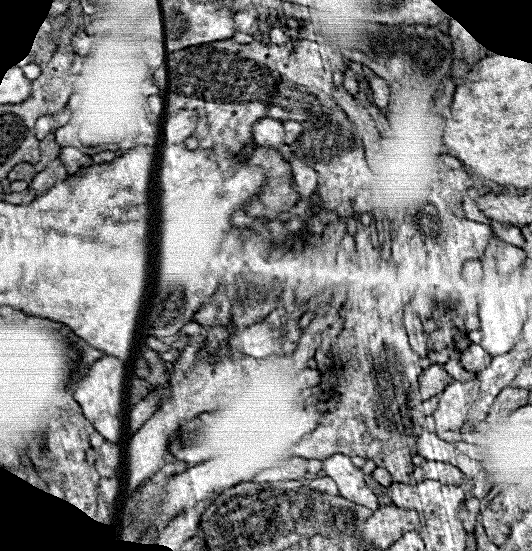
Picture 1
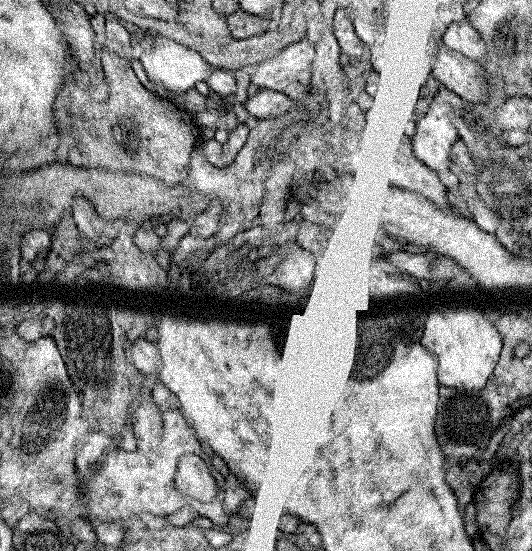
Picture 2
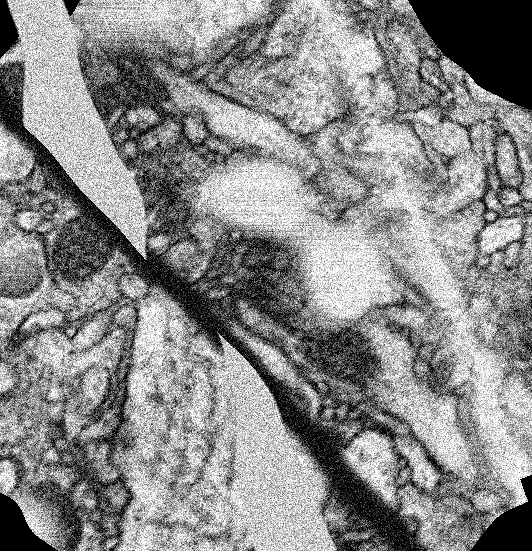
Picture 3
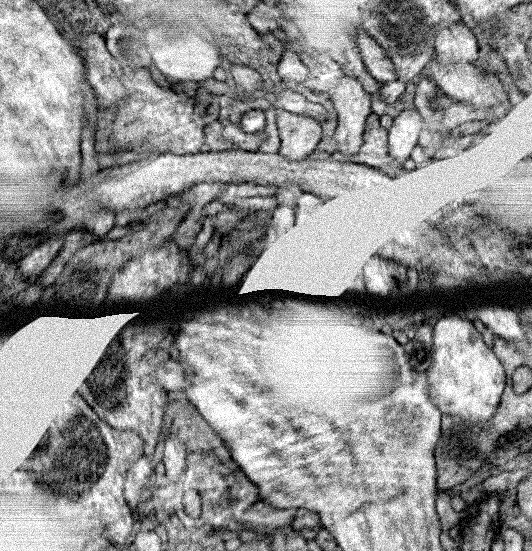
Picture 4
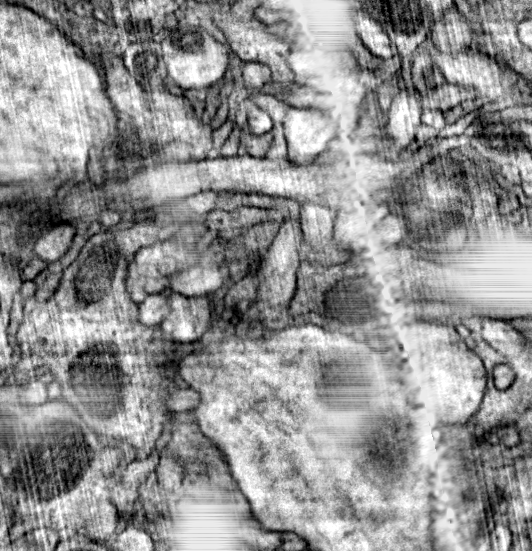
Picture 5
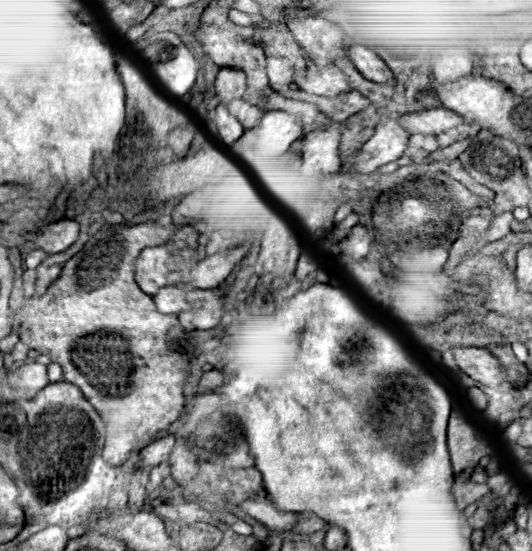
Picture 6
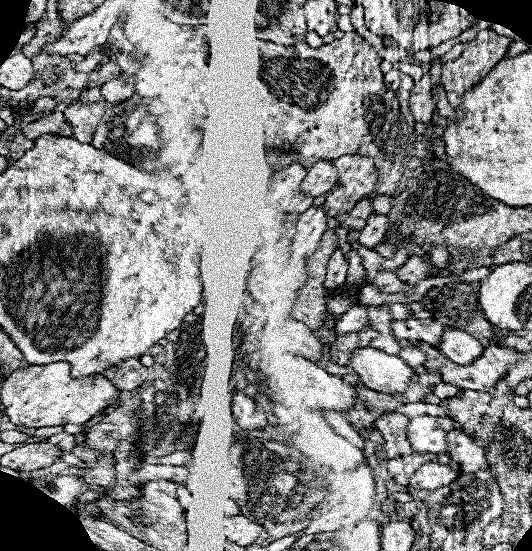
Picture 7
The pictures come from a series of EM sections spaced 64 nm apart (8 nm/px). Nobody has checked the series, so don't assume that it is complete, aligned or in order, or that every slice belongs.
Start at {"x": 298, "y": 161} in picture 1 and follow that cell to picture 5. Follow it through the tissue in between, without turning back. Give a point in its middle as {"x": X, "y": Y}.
{"x": 195, "y": 282}

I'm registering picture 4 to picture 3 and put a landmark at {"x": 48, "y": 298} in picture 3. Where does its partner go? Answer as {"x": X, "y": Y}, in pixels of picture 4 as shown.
{"x": 122, "y": 453}

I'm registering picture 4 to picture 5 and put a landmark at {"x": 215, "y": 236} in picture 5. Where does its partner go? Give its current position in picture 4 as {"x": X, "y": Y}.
{"x": 209, "y": 235}

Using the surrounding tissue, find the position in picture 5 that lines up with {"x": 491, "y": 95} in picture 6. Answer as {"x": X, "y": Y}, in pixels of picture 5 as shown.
{"x": 490, "y": 71}

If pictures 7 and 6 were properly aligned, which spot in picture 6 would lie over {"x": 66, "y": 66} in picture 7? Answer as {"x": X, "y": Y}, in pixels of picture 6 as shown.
{"x": 182, "y": 531}

